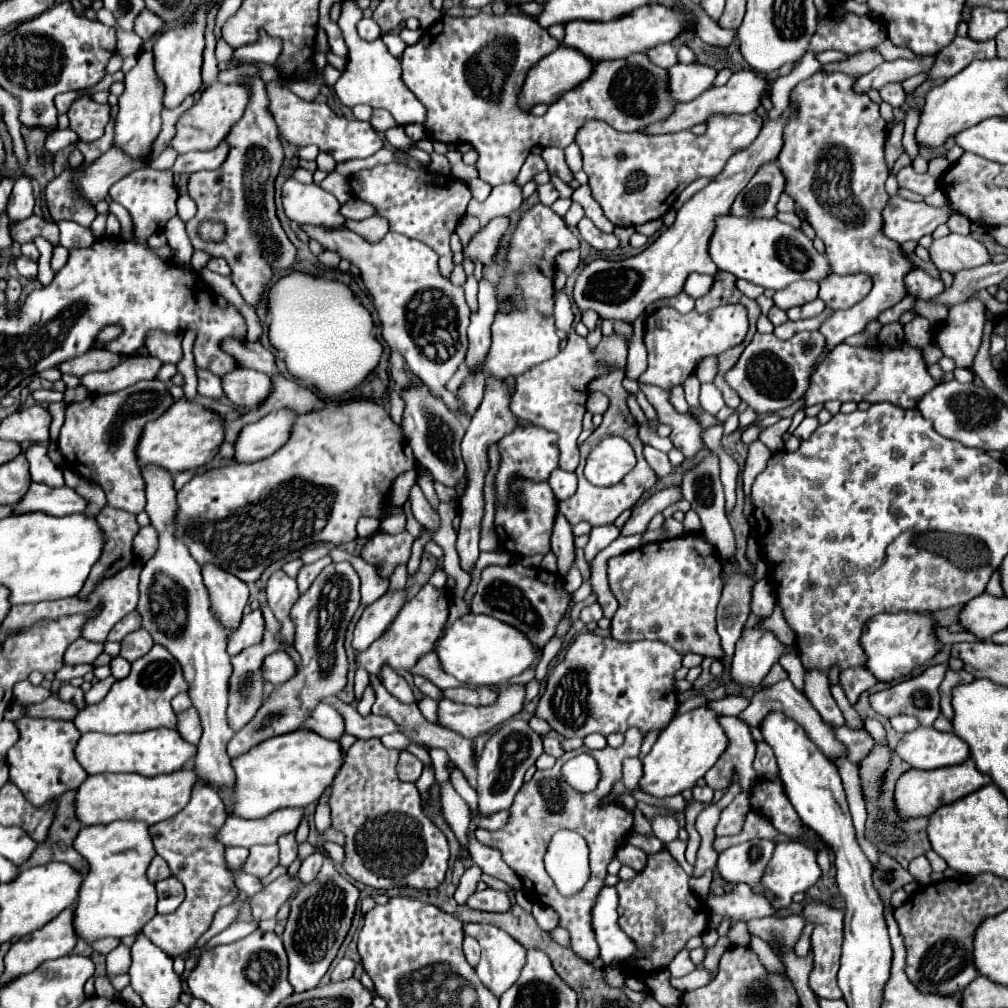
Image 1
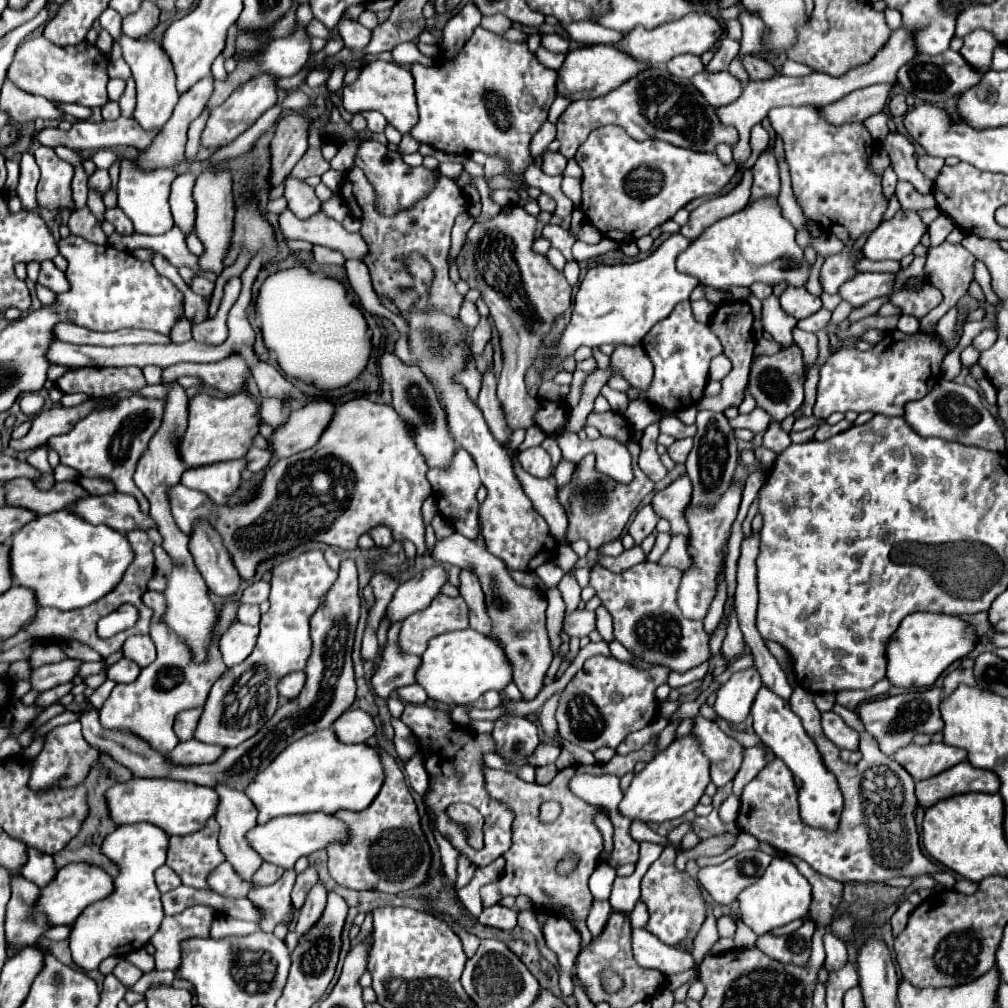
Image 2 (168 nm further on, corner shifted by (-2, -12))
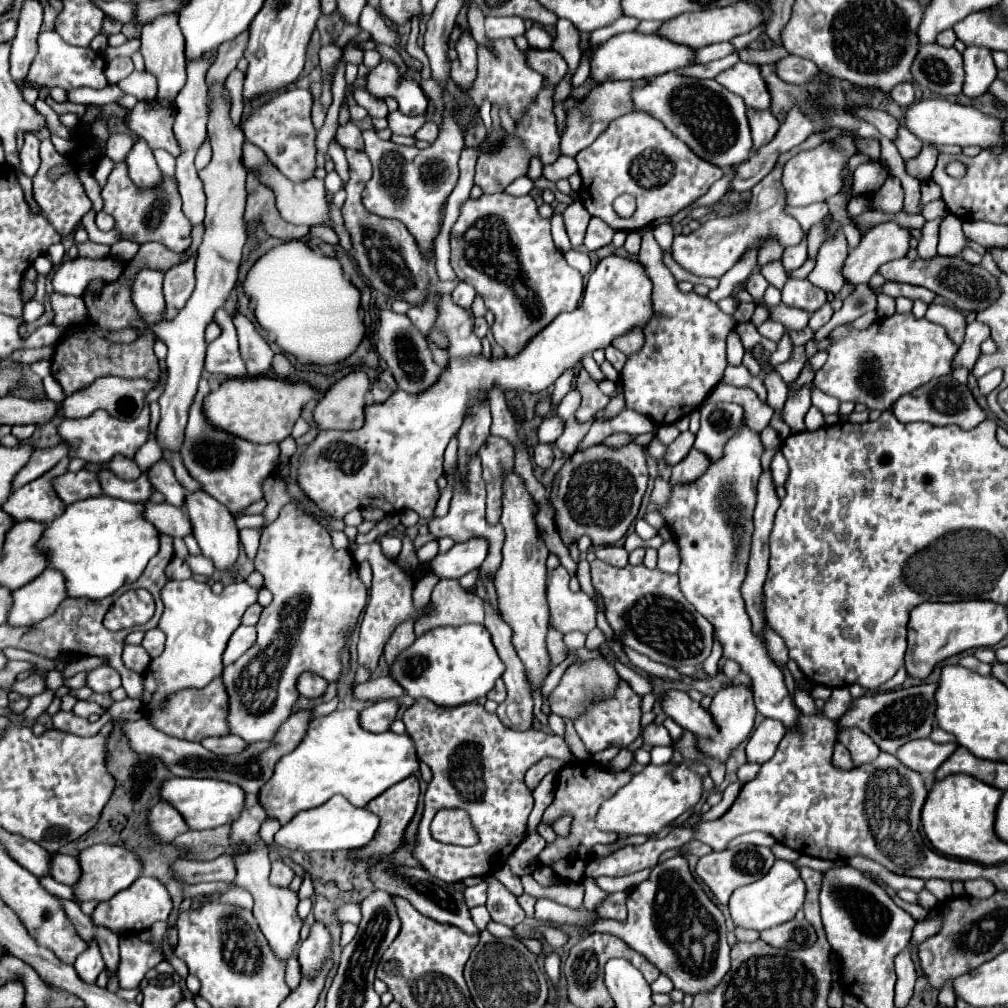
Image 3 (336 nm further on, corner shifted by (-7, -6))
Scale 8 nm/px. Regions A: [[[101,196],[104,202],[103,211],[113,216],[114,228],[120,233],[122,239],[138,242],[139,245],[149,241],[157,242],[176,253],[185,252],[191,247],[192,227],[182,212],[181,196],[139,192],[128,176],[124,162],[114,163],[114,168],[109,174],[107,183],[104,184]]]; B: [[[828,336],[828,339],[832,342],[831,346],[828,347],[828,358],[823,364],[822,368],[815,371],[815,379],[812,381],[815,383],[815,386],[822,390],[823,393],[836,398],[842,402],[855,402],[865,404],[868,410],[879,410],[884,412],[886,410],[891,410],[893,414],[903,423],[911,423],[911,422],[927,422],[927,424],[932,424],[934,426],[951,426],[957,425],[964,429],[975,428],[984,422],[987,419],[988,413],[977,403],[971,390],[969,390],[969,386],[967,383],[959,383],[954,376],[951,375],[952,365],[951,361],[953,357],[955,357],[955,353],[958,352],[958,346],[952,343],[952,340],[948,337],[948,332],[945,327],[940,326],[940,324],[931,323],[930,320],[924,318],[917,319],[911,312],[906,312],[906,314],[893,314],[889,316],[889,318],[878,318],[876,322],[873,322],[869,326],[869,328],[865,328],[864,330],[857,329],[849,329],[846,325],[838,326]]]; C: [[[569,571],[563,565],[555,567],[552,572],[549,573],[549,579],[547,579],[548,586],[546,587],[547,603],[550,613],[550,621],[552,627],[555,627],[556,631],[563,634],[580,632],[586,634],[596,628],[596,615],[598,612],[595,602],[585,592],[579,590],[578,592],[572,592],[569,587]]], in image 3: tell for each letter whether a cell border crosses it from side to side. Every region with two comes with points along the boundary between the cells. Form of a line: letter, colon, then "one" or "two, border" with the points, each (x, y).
A: one
B: two, border (950, 375), (940, 375), (905, 393), (890, 409)
C: one

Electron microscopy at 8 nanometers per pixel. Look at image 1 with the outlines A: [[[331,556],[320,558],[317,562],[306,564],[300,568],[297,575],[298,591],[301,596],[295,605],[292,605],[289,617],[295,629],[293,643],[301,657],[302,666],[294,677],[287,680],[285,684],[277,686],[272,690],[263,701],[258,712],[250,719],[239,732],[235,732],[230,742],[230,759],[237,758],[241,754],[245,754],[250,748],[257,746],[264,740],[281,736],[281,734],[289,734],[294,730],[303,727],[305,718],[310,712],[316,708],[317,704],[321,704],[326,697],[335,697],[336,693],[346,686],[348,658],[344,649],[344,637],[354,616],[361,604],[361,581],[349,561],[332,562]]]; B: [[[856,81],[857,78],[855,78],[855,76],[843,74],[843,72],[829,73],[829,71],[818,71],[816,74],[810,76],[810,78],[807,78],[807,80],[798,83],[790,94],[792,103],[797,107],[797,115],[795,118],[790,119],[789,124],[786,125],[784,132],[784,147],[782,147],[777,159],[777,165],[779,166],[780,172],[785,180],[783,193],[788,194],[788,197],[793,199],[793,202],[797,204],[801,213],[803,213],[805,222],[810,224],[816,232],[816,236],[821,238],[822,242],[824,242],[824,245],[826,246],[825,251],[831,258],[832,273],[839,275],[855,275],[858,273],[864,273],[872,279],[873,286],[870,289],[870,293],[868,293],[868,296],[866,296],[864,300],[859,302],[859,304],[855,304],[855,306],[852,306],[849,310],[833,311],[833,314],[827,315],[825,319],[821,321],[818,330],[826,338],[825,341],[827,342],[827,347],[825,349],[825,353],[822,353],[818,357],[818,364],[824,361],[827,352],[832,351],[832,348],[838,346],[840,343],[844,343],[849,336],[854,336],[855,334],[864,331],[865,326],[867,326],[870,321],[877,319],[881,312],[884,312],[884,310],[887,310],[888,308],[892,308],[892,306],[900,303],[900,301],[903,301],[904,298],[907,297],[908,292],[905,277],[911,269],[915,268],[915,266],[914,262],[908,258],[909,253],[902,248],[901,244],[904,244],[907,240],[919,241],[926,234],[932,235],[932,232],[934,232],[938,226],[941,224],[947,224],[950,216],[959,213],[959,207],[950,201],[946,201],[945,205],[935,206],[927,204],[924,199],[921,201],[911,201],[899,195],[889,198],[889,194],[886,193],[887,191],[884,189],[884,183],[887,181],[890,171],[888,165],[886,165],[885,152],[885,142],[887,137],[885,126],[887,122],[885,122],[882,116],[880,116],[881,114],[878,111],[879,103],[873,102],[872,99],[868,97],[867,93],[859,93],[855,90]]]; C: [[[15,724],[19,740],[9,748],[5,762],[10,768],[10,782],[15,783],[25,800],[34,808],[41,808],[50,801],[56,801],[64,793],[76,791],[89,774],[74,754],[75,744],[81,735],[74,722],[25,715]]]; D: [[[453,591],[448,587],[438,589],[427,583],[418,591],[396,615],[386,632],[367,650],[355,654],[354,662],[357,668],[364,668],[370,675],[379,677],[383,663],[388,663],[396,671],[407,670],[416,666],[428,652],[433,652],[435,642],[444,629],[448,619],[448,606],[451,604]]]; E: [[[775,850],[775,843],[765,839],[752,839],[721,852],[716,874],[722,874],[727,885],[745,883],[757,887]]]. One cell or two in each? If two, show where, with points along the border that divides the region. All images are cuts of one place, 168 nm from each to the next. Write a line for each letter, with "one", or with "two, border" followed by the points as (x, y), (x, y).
A: two, border (332, 562), (327, 564), (317, 574), (301, 595)
B: two, border (889, 198), (881, 213), (882, 229), (888, 237), (894, 239), (900, 245)
C: one
D: one
E: one

